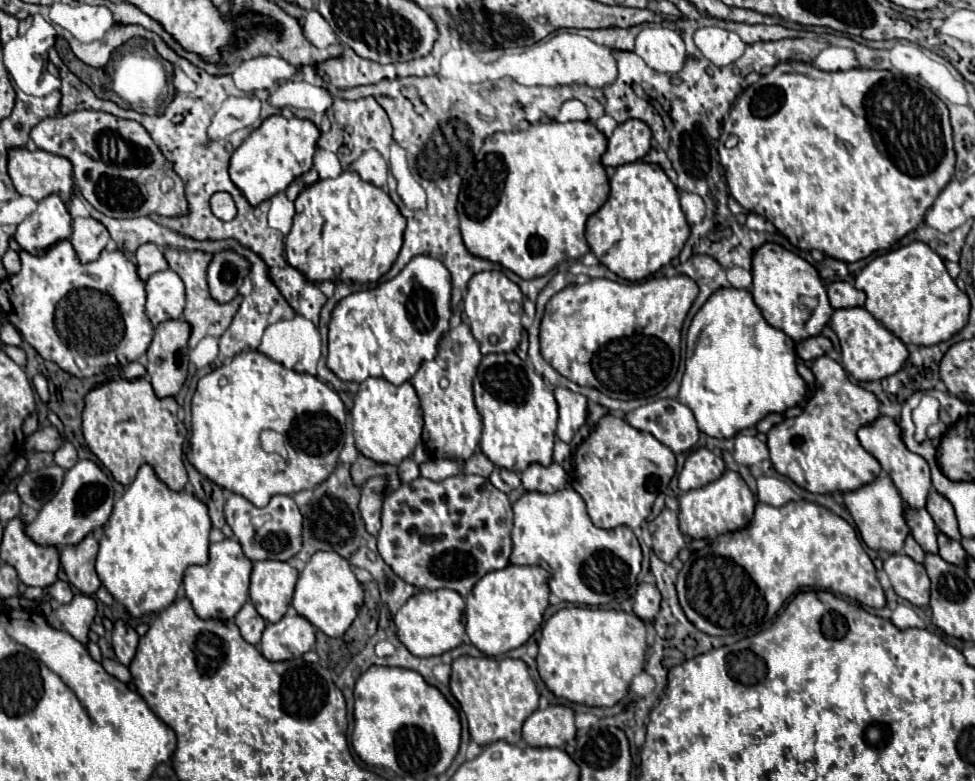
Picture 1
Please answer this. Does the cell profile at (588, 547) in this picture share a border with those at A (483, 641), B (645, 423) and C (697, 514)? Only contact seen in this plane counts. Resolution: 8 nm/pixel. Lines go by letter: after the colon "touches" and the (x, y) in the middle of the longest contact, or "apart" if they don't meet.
A: touches (536, 565)
B: apart
C: apart

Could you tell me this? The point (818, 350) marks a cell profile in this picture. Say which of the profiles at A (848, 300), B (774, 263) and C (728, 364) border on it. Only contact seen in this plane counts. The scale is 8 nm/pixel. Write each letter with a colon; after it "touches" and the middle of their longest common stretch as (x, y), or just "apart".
A: apart
B: touches (808, 337)
C: touches (795, 350)

